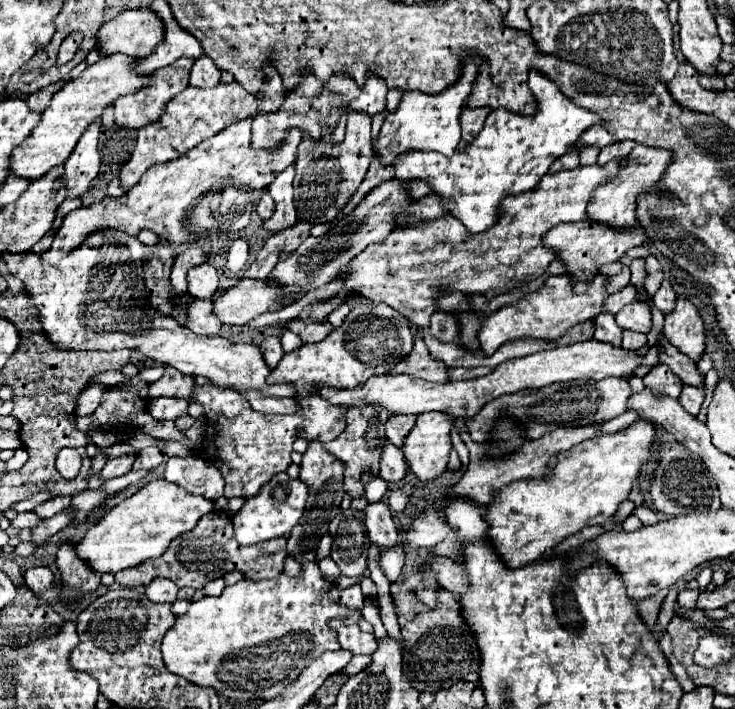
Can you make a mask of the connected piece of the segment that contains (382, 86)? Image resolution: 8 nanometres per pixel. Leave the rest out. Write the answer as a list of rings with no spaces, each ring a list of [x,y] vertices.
[[[368,76],[364,88],[360,90],[358,100],[354,100],[354,104],[350,104],[350,110],[354,112],[364,112],[368,116],[374,114],[382,114],[386,112],[386,82],[378,80],[376,76]]]

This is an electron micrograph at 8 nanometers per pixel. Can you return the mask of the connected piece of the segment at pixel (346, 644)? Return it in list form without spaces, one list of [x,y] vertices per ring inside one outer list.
[[[332,618],[328,626],[338,634],[340,646],[354,654],[374,654],[378,648],[374,634],[362,632],[358,624],[344,624],[342,618]]]

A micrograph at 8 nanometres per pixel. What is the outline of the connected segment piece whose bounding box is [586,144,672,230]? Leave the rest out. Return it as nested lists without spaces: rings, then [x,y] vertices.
[[[634,146],[632,152],[626,156],[626,160],[620,166],[620,172],[616,178],[608,180],[606,184],[598,186],[588,202],[586,214],[590,220],[610,226],[610,228],[634,228],[636,224],[636,216],[634,216],[634,208],[636,208],[636,194],[648,188],[654,188],[654,184],[660,180],[660,176],[664,174],[664,170],[668,168],[672,160],[672,152],[668,150],[660,150],[660,148],[650,148],[650,146]]]

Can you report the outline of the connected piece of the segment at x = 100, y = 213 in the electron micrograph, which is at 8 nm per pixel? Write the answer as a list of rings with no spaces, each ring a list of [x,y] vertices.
[[[242,120],[238,124],[230,124],[226,132],[220,132],[218,136],[212,136],[210,140],[204,140],[198,144],[198,148],[192,148],[178,160],[166,162],[162,166],[150,166],[142,180],[120,198],[106,198],[100,204],[94,204],[90,208],[78,208],[70,212],[62,224],[62,228],[56,232],[52,248],[44,252],[44,262],[56,264],[60,260],[60,252],[68,254],[74,248],[82,246],[84,240],[98,230],[114,228],[122,230],[130,236],[138,236],[142,230],[154,232],[160,240],[166,240],[170,244],[186,244],[196,241],[196,235],[190,235],[186,228],[186,212],[194,204],[200,202],[202,196],[206,196],[214,184],[242,184],[260,194],[266,190],[272,180],[284,172],[288,166],[296,160],[296,150],[302,140],[302,132],[298,128],[292,128],[286,132],[286,140],[280,144],[278,150],[254,150],[250,148],[250,124],[252,120]]]

